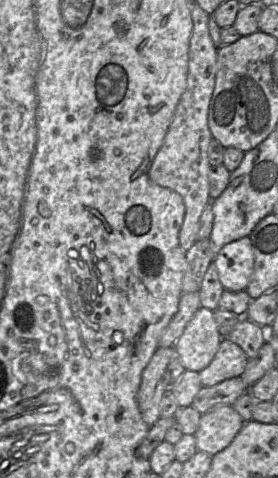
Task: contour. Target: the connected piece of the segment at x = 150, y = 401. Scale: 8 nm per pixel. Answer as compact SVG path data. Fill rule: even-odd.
M159 346L142 372L137 403L141 417L149 426L161 417L161 401L166 393L165 371L174 356L174 347Z

